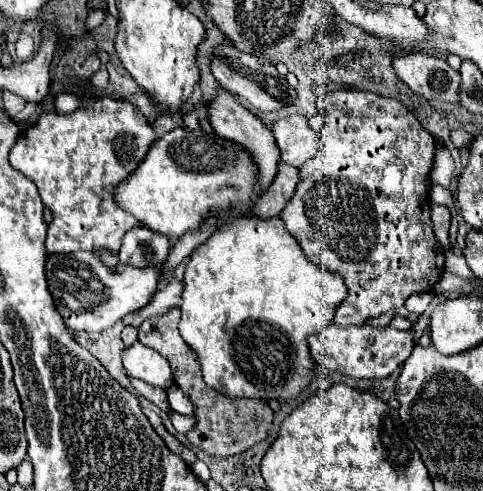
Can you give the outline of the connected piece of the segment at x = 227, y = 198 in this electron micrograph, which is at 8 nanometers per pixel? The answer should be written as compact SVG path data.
M174 128L166 132L162 138L154 140L144 160L138 164L138 168L128 174L116 186L114 198L116 204L130 212L142 226L164 234L168 238L180 238L186 230L196 230L210 210L218 212L220 218L228 218L230 214L240 214L248 210L252 190L256 186L256 166L248 152L240 150L234 142L228 142L216 134L204 134L202 130L188 130L188 128Z

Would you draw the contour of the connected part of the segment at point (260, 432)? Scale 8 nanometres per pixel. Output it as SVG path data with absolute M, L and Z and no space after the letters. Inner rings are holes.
M170 308L162 316L144 320L142 326L138 328L138 340L154 348L156 352L160 352L170 362L174 382L192 398L196 406L194 416L198 424L192 432L186 434L188 442L192 446L198 446L210 456L234 456L248 450L256 442L264 440L272 426L272 414L274 414L272 408L260 398L228 398L222 392L216 392L214 388L210 388L202 378L196 352L182 340L178 332L178 322L180 322L180 308Z

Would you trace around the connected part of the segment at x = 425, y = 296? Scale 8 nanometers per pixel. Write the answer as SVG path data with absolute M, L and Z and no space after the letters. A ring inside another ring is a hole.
M420 292L420 294L412 294L412 296L408 296L408 298L406 298L404 308L406 308L408 312L422 314L422 312L428 308L428 304L430 304L430 300L432 300L432 298L434 298L434 294L432 294L432 292Z

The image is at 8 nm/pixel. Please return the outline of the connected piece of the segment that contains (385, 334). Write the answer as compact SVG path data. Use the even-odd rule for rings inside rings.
M330 324L328 328L308 336L312 358L328 370L338 370L350 378L386 378L398 370L414 348L414 330L396 330L392 326L348 326L340 328Z

